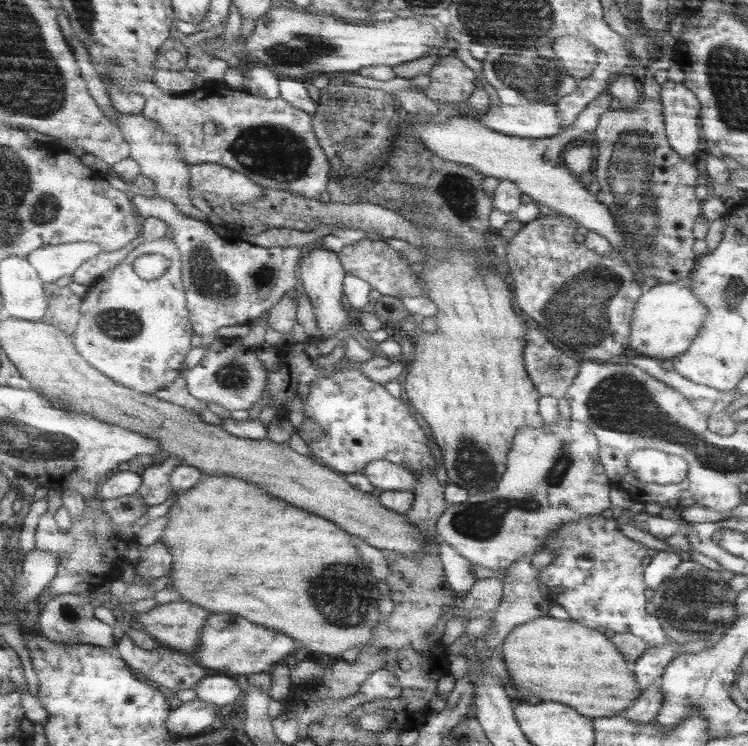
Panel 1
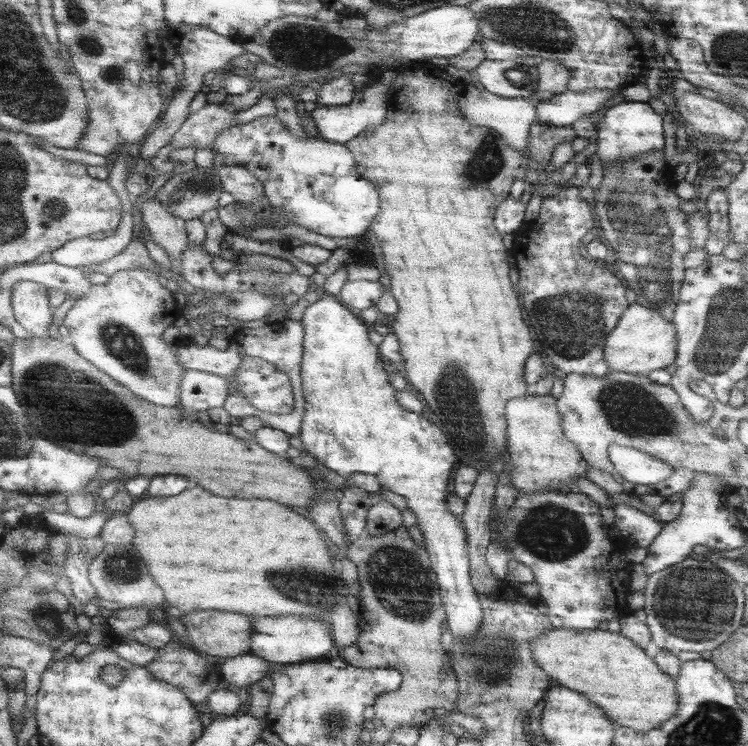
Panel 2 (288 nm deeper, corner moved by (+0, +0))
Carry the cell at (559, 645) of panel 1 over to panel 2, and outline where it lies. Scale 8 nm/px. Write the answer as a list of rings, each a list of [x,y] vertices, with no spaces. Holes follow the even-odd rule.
[[[553,628],[533,642],[533,658],[537,658],[537,664],[555,684],[585,694],[585,698],[601,706],[601,710],[605,710],[617,726],[629,726],[631,730],[655,730],[677,710],[673,694],[673,686],[677,684],[655,668],[655,658],[649,658],[641,646],[623,634],[613,634],[605,628]]]

